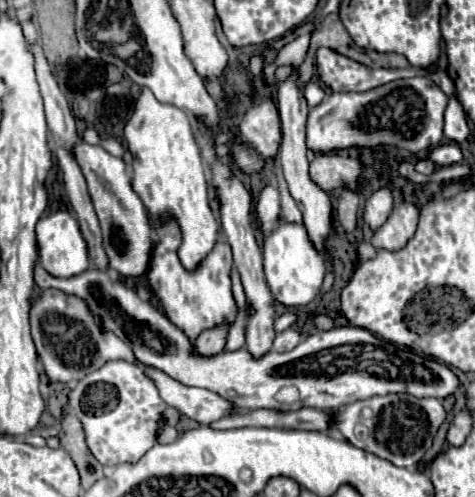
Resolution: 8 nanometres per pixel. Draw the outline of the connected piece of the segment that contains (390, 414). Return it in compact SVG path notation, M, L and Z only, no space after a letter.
M407 393L371 397L355 401L335 413L335 427L355 447L391 461L397 467L411 469L431 447L439 425L445 419L445 409L439 399L417 399Z

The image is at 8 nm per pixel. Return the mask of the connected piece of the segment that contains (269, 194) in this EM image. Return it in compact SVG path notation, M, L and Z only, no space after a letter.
M267 185L261 191L259 203L257 203L257 215L259 215L259 221L261 221L263 233L271 233L279 225L279 211L281 211L279 191L277 191L275 185Z

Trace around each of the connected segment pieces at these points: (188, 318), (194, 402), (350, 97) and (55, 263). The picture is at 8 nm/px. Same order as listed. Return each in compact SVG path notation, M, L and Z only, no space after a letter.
M173 217L159 219L155 223L157 243L151 253L151 263L147 271L149 285L159 299L169 321L179 327L189 339L197 339L201 331L213 329L219 325L231 325L237 317L237 303L231 293L229 271L233 267L231 247L227 241L217 241L215 247L207 253L207 257L193 269L185 269L177 257L177 249L181 245L181 229Z
M145 367L145 375L157 385L157 391L161 399L169 405L175 407L179 413L191 417L193 421L201 425L209 425L221 417L229 415L231 403L219 397L217 393L209 389L199 389L199 387L187 387L167 373L155 369L155 367Z
M429 77L397 79L365 93L331 93L317 107L309 109L307 147L327 153L351 145L393 145L417 153L441 141L445 107L447 95Z
M57 211L41 217L35 227L35 237L37 237L37 249L39 249L39 265L47 273L55 277L73 277L77 273L83 273L91 265L87 255L87 245L85 245L85 239L81 237L77 219L71 217L67 211Z

